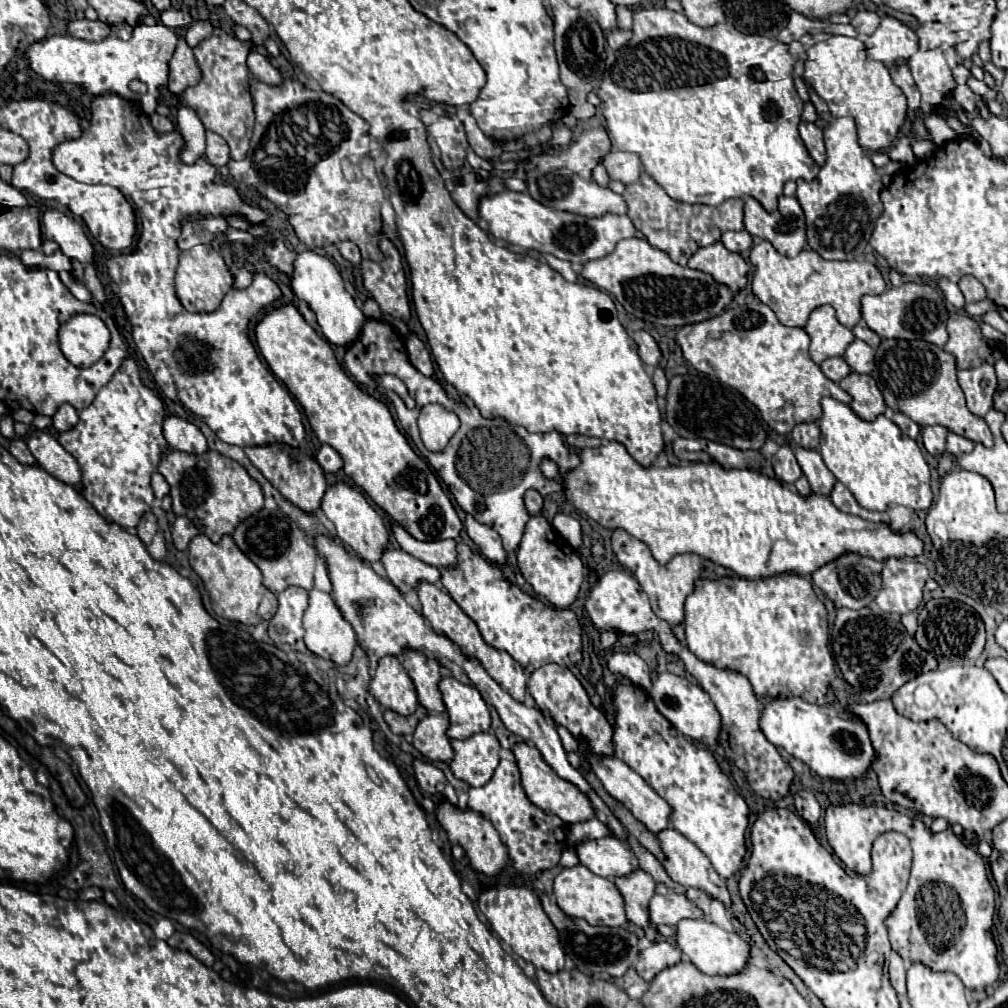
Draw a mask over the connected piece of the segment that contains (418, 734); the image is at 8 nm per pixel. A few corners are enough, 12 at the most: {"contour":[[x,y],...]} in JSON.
{"contour":[[428,714],[414,730],[414,748],[430,760],[450,762],[450,720]]}

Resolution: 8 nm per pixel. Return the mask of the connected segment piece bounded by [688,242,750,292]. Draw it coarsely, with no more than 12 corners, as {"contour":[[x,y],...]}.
{"contour":[[722,242],[698,248],[688,266],[712,274],[734,292],[750,264]]}

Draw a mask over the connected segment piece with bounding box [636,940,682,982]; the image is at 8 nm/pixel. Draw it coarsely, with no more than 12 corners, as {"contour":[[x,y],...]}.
{"contour":[[658,940],[640,952],[636,964],[644,980],[680,962],[676,946]]}

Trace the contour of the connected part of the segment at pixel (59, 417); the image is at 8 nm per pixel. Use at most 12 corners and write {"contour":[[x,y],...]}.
{"contour":[[62,404],[52,416],[54,428],[66,432],[78,424],[78,412]]}

